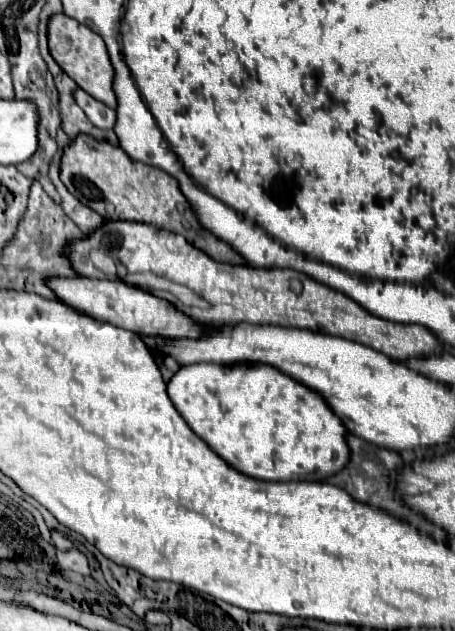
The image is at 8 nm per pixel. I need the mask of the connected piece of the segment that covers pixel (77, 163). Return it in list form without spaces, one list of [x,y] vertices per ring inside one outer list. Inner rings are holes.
[[[79,133],[71,139],[69,145],[63,147],[63,157],[59,165],[59,177],[67,189],[73,189],[73,195],[87,207],[95,209],[99,215],[105,215],[107,221],[141,221],[153,225],[157,229],[179,231],[191,245],[209,253],[211,259],[219,263],[243,263],[245,259],[237,255],[227,243],[219,241],[207,229],[203,229],[195,221],[195,213],[189,207],[187,199],[179,191],[177,181],[165,171],[131,161],[131,157],[121,149],[107,141],[95,141],[87,133]]]

